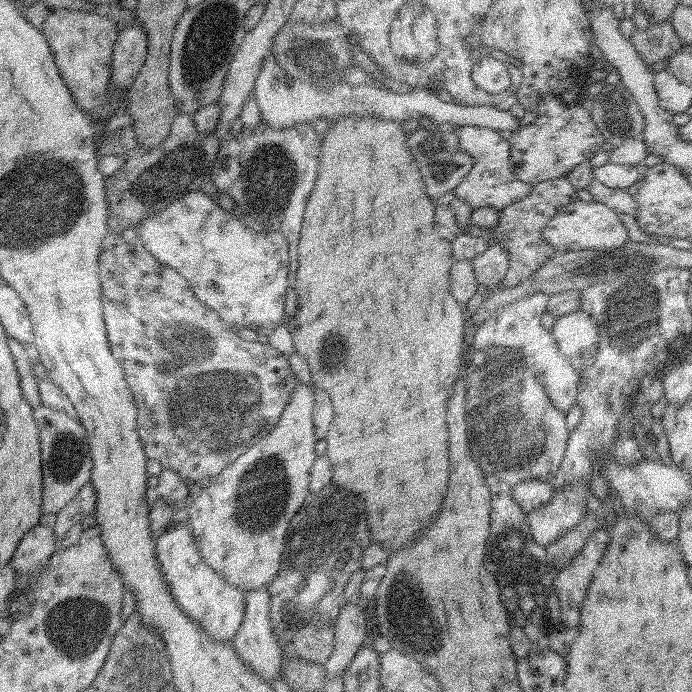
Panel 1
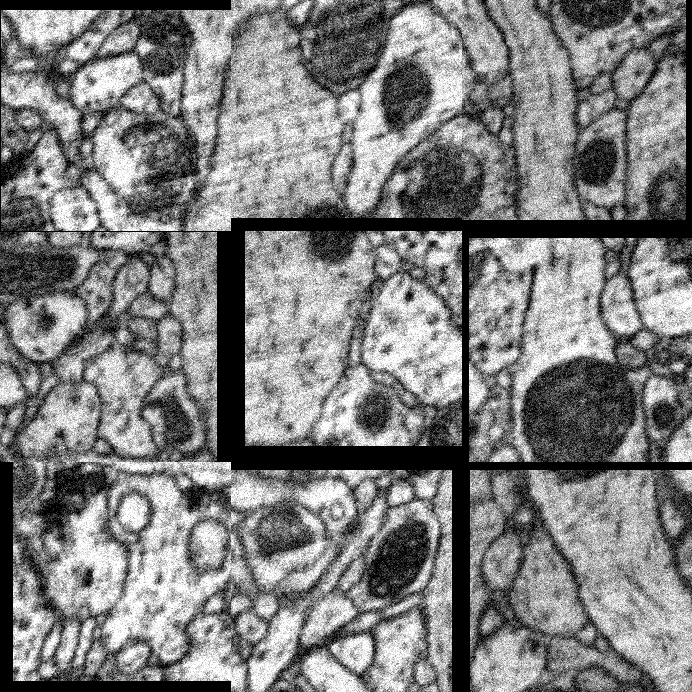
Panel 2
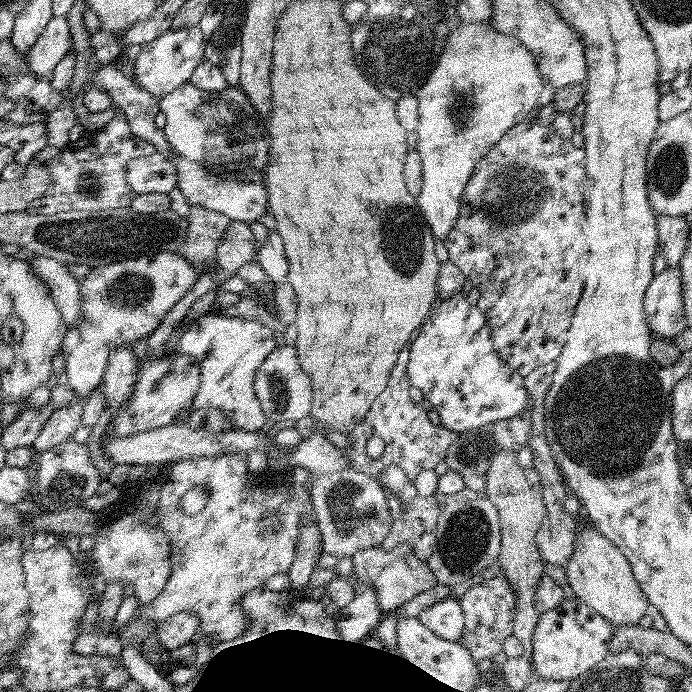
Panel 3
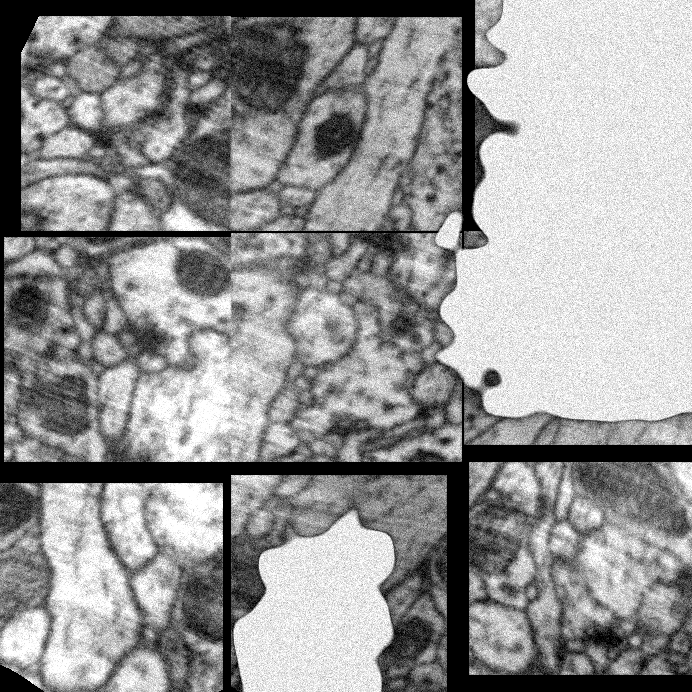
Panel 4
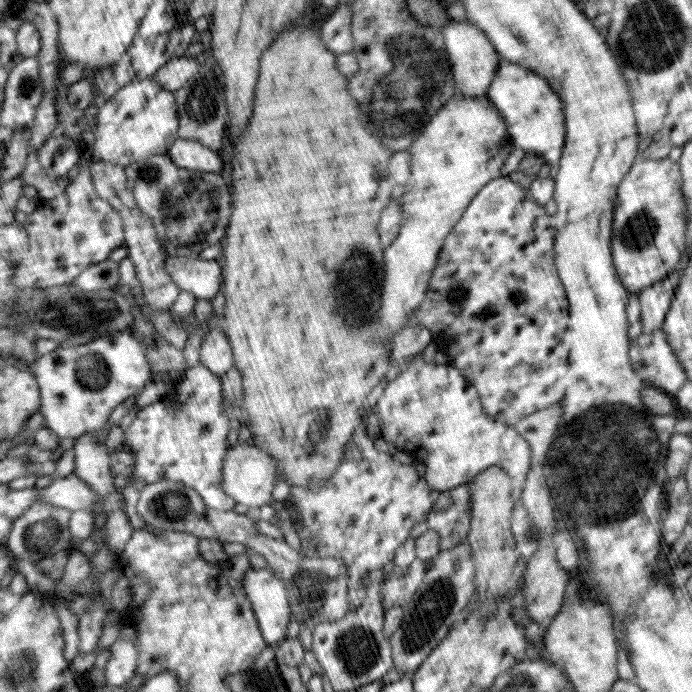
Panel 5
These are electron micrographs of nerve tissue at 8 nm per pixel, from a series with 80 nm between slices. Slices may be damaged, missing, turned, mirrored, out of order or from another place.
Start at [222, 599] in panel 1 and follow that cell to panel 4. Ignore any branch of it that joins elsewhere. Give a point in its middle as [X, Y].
[123, 496]

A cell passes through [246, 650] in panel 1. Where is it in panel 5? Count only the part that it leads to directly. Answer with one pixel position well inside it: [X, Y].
[475, 64]

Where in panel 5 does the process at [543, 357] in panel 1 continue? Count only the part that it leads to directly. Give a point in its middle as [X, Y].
[203, 278]

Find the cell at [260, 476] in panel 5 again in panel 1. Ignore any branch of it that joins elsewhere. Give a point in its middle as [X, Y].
[444, 165]

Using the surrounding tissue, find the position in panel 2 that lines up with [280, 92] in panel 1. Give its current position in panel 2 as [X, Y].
[333, 501]

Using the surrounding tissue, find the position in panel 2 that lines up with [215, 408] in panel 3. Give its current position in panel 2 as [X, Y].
[113, 438]

